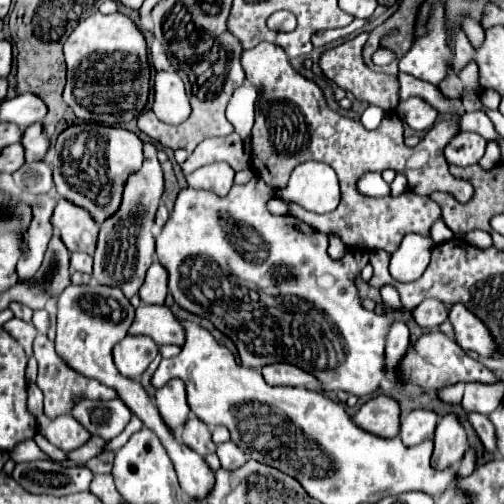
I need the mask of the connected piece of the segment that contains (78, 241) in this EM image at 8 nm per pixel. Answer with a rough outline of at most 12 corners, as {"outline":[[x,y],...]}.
{"outline":[[59,199],[51,225],[69,251],[93,255],[99,227],[87,209]]}

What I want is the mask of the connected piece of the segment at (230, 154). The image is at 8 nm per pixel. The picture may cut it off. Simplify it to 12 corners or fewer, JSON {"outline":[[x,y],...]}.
{"outline":[[237,133],[201,141],[181,165],[185,175],[215,161],[251,165]]}

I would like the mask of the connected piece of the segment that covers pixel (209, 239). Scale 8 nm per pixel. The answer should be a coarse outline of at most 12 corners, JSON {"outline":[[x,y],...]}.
{"outline":[[181,189],[157,237],[181,309],[245,367],[377,391],[369,253],[267,211]]}

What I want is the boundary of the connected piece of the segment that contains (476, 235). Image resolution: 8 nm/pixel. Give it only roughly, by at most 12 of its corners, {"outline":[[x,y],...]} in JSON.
{"outline":[[479,229],[467,233],[471,245],[487,249],[491,235]]}

